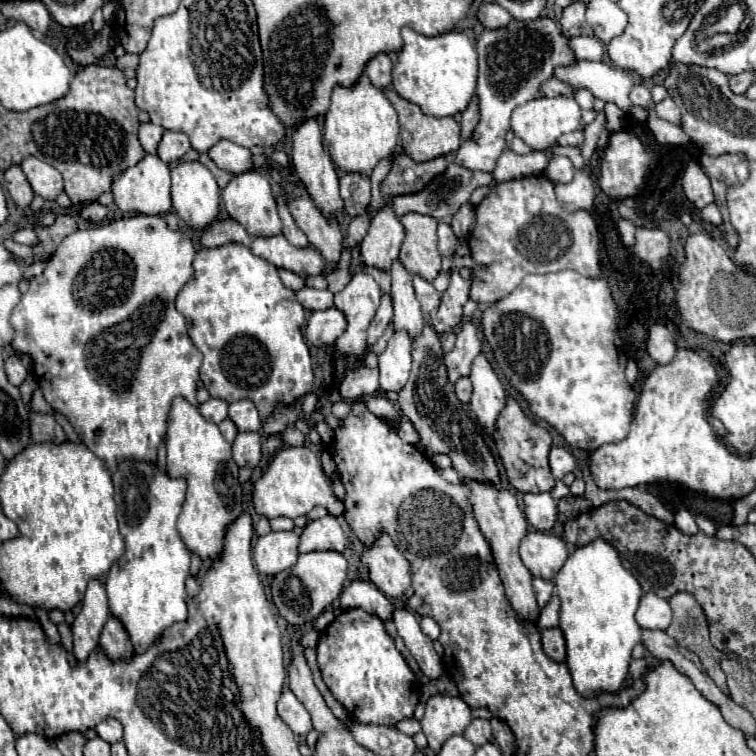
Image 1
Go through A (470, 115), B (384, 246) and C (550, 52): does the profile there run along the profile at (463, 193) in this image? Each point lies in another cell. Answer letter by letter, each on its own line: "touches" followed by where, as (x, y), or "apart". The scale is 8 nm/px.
A: apart
B: touches (394, 208)
C: touches (469, 169)

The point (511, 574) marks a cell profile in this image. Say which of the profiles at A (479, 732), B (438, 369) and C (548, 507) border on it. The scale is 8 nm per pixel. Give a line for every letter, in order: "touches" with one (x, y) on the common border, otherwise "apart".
A: apart
B: touches (485, 482)
C: touches (525, 516)

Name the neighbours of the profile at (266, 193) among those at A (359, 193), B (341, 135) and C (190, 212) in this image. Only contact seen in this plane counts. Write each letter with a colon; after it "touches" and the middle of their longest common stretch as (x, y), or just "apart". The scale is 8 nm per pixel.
A: apart
B: apart
C: touches (221, 199)

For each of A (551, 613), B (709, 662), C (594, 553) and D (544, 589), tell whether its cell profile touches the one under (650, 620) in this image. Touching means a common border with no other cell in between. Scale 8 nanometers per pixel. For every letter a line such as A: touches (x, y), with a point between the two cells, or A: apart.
A: apart
B: touches (672, 614)
C: touches (636, 612)
D: apart

